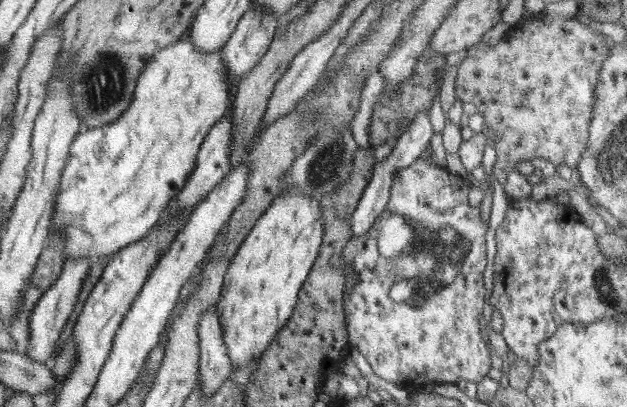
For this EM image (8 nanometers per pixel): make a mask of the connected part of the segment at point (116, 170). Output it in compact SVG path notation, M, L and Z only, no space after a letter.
M182 36L180 40L168 45L161 52L157 53L154 61L146 64L145 70L138 80L137 90L133 94L132 104L129 106L120 118L108 125L94 127L93 129L82 130L77 134L76 140L73 142L72 149L70 150L70 160L61 174L61 189L58 192L56 204L54 204L53 224L51 229L56 229L64 235L66 239L66 248L64 248L64 262L68 257L90 257L99 259L106 255L114 255L120 249L126 248L126 245L132 245L133 242L140 241L146 234L154 228L158 220L161 220L166 208L168 208L170 201L178 193L182 192L182 188L186 186L186 180L189 180L193 169L197 166L197 154L201 150L201 144L208 136L210 129L225 116L225 113L230 110L228 104L228 71L224 61L224 54L222 50L214 51L214 53L202 53L194 45L190 36Z

